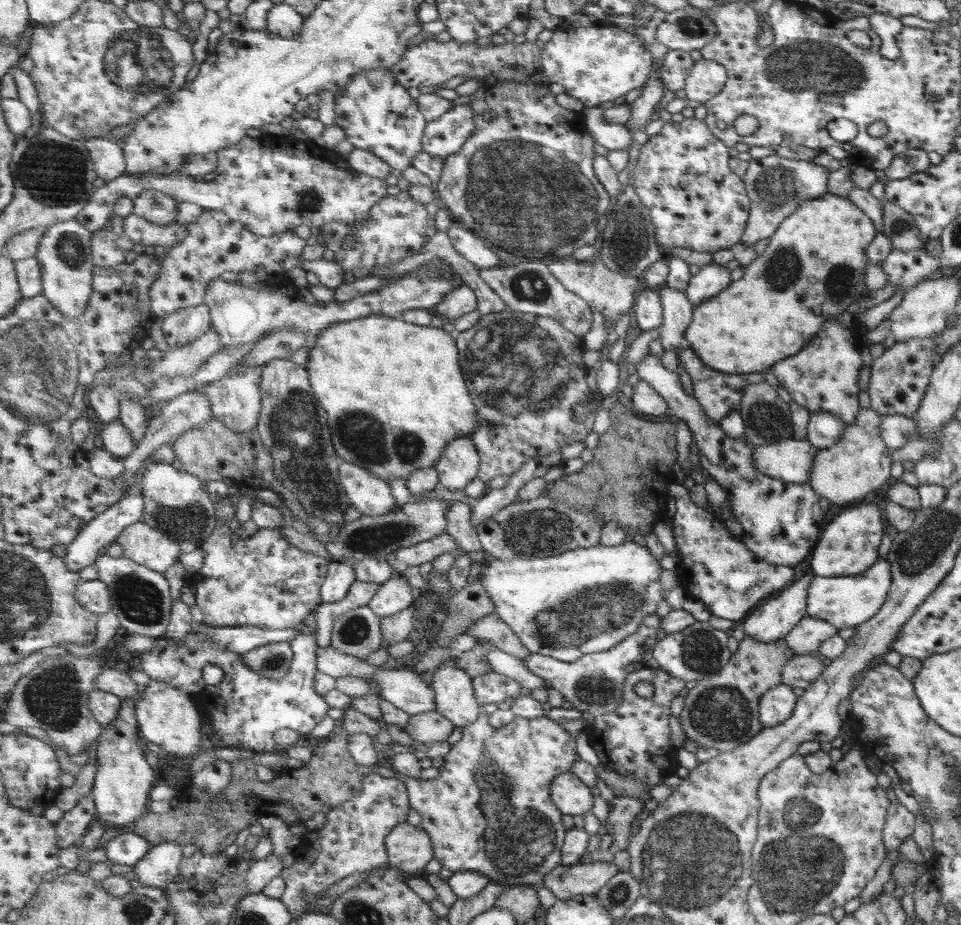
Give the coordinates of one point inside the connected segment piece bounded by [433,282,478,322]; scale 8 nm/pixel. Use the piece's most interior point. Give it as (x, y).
(462, 300)

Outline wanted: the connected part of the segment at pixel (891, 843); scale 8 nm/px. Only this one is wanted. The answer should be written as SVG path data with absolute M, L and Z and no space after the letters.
M889 801L885 815L884 825L881 831L884 850L896 850L911 835L914 824L914 816L909 813L901 803Z

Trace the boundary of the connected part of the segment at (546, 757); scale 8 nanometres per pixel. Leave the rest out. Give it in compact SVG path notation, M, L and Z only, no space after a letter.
M484 711L480 712L477 722L467 725L462 731L463 737L450 747L450 752L443 757L444 764L439 767L439 777L437 779L427 779L422 781L413 777L402 775L398 772L396 776L407 785L410 795L410 806L414 806L422 816L420 827L425 829L431 837L434 844L434 857L441 862L444 868L453 872L457 871L477 871L487 875L491 881L499 881L509 887L517 885L529 885L537 887L546 879L555 867L562 863L562 846L566 842L566 832L563 826L563 813L558 809L558 805L554 803L551 794L551 787L554 780L561 773L566 773L574 766L577 759L581 759L578 754L577 739L571 736L562 723L552 719L551 716L528 719L525 717L515 716L514 719L499 728L493 728L489 724L489 715Z

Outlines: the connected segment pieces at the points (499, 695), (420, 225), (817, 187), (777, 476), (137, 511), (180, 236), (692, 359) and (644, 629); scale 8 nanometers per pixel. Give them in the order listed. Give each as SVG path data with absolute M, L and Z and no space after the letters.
M491 671L483 676L473 678L475 692L481 706L491 702L510 702L521 694L523 687L510 676Z
M409 190L398 195L385 196L374 206L370 219L354 230L354 249L344 249L344 242L352 234L352 228L348 224L335 221L320 229L326 245L334 253L334 262L339 264L344 272L350 272L357 279L373 274L388 275L401 260L418 255L427 239L436 232L434 215L429 214L427 208L410 195Z
M775 153L759 159L751 159L743 174L746 183L746 195L750 200L749 222L742 232L741 244L751 247L757 240L769 238L777 225L787 218L804 200L823 196L826 192L828 172L811 161L779 157Z
M793 438L779 442L755 446L753 460L755 469L771 479L798 485L809 481L811 461L816 448L807 440Z
M137 491L135 494L131 494L131 496L125 496L118 504L111 506L104 514L91 520L74 543L71 544L67 554L64 556L71 572L78 573L85 566L94 564L105 549L116 543L117 538L123 534L125 528L129 528L129 526L133 526L133 524L137 524L137 522L142 520L143 513L145 513L145 500L143 500L140 491Z
M134 212L123 220L123 232L133 244L147 246L177 247L190 234L186 225L171 222L169 225L160 225L137 216Z
M688 344L679 349L678 356L690 375L695 398L713 424L718 425L729 412L737 410L743 389L748 385L745 379L703 364L702 357Z
M653 613L645 618L637 634L628 636L611 650L585 654L575 662L563 662L552 656L532 652L524 663L533 674L549 681L552 688L562 693L564 700L569 701L572 708L581 711L584 716L594 718L609 714L615 712L623 704L624 684L627 677L646 667L645 660L658 643L655 636L659 636L664 618L665 616L661 617Z

